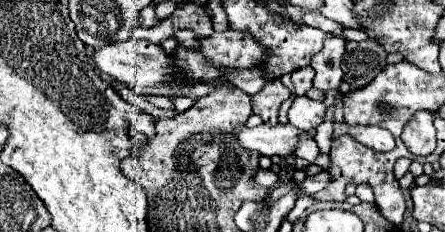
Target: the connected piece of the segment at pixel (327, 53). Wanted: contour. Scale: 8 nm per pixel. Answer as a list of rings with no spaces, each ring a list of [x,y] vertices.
[[[332,34],[326,36],[324,48],[312,58],[312,68],[316,70],[314,76],[314,88],[326,92],[330,88],[338,88],[342,82],[342,56],[344,56],[344,46],[346,40],[344,38],[336,38]]]

